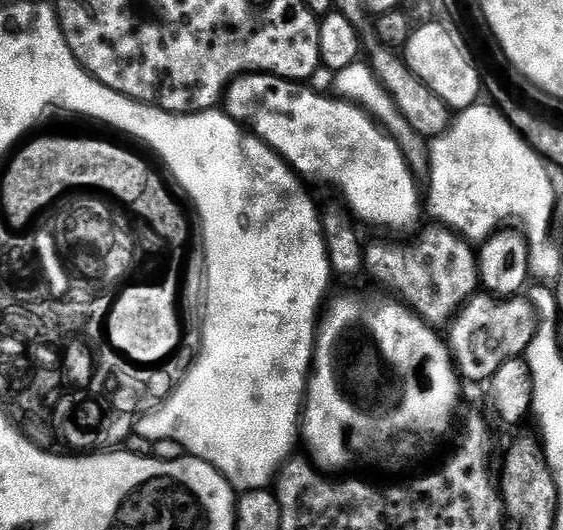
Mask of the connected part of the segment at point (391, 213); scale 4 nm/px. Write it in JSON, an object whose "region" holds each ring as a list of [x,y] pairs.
{"region":[[[238,76],[225,89],[223,108],[232,120],[248,129],[262,144],[272,148],[302,181],[314,180],[317,184],[334,188],[345,199],[346,206],[363,223],[370,224],[373,228],[382,228],[385,232],[405,232],[413,227],[416,229],[421,212],[423,216],[423,196],[422,193],[421,196],[417,193],[417,184],[413,181],[414,169],[400,146],[364,108],[333,94],[324,96],[309,87],[313,86],[281,80],[277,76]]]}

